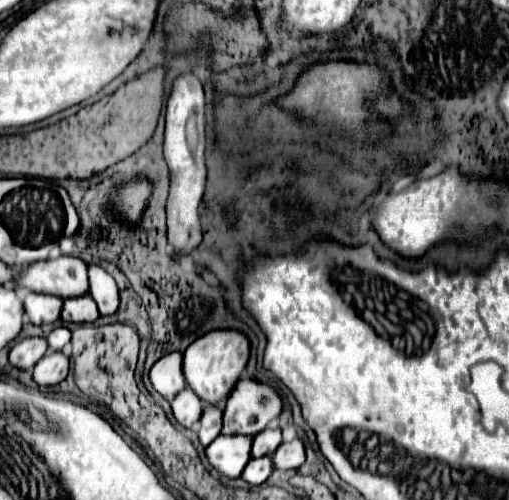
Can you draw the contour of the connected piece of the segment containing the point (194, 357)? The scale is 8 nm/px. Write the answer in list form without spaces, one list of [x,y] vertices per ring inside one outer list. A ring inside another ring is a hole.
[[[234,329],[210,331],[202,335],[202,339],[196,339],[184,353],[184,377],[188,387],[202,401],[216,405],[230,395],[236,381],[240,379],[240,373],[246,369],[248,359],[250,359],[250,341],[244,333]]]

